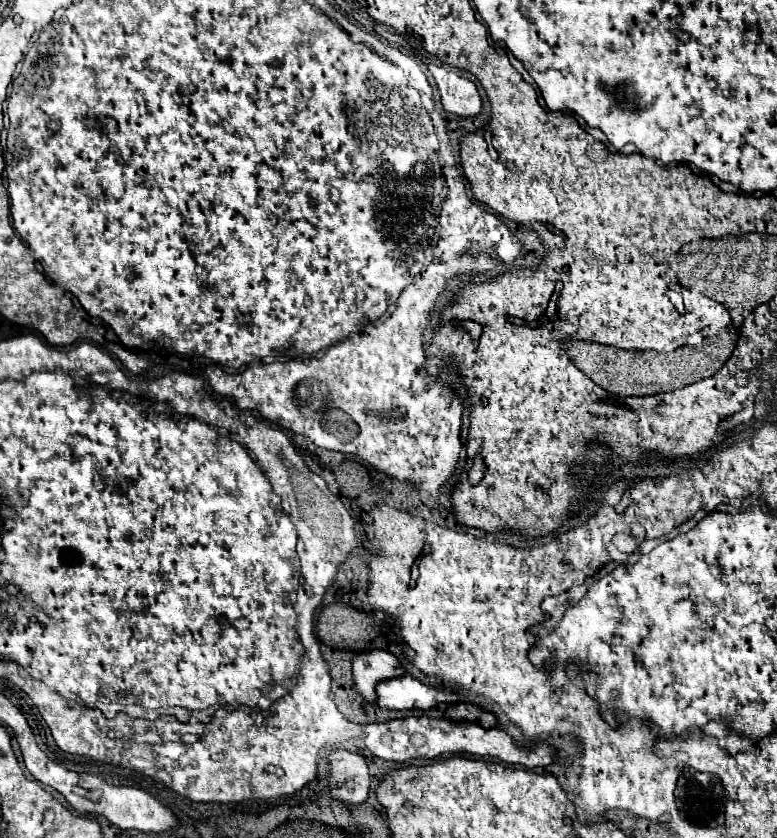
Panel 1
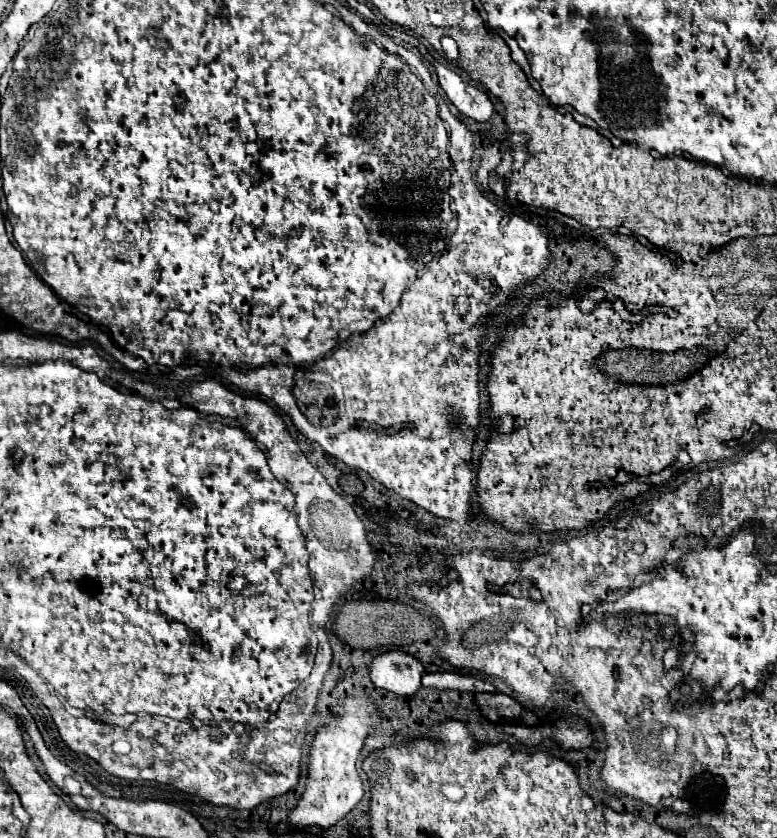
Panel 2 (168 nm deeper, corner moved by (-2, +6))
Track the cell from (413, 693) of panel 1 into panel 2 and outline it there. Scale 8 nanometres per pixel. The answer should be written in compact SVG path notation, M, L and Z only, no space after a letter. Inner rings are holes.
M426 673L422 677L422 685L430 687L430 689L458 689L458 691L474 691L474 677L472 675L464 675L464 673Z

